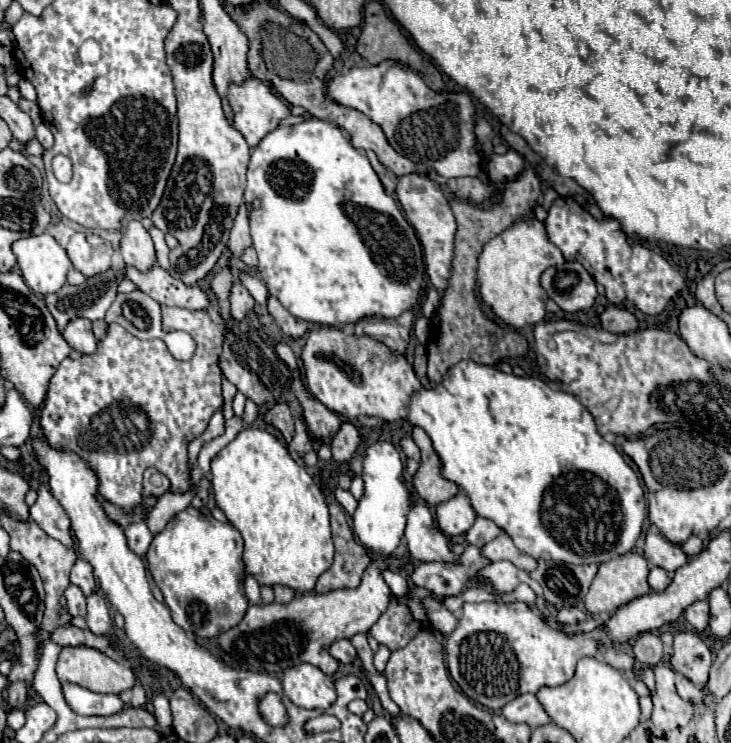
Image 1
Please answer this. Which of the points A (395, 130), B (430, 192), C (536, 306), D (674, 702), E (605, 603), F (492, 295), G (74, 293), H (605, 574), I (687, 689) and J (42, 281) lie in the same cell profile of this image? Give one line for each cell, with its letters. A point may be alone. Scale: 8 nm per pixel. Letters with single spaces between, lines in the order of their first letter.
A
B
C F
D
E H
G
I
J

